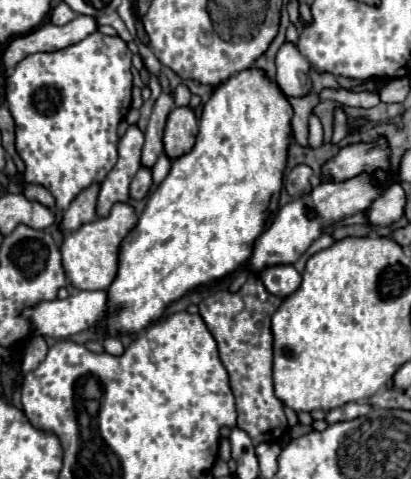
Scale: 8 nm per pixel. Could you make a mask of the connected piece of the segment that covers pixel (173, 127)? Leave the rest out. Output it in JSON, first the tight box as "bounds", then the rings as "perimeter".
{"bounds":[163,107,197,161],"perimeter":[[[175,107],[169,113],[165,135],[163,135],[163,147],[165,155],[175,161],[181,155],[189,153],[195,145],[197,137],[197,119],[195,113],[189,107]]]}

